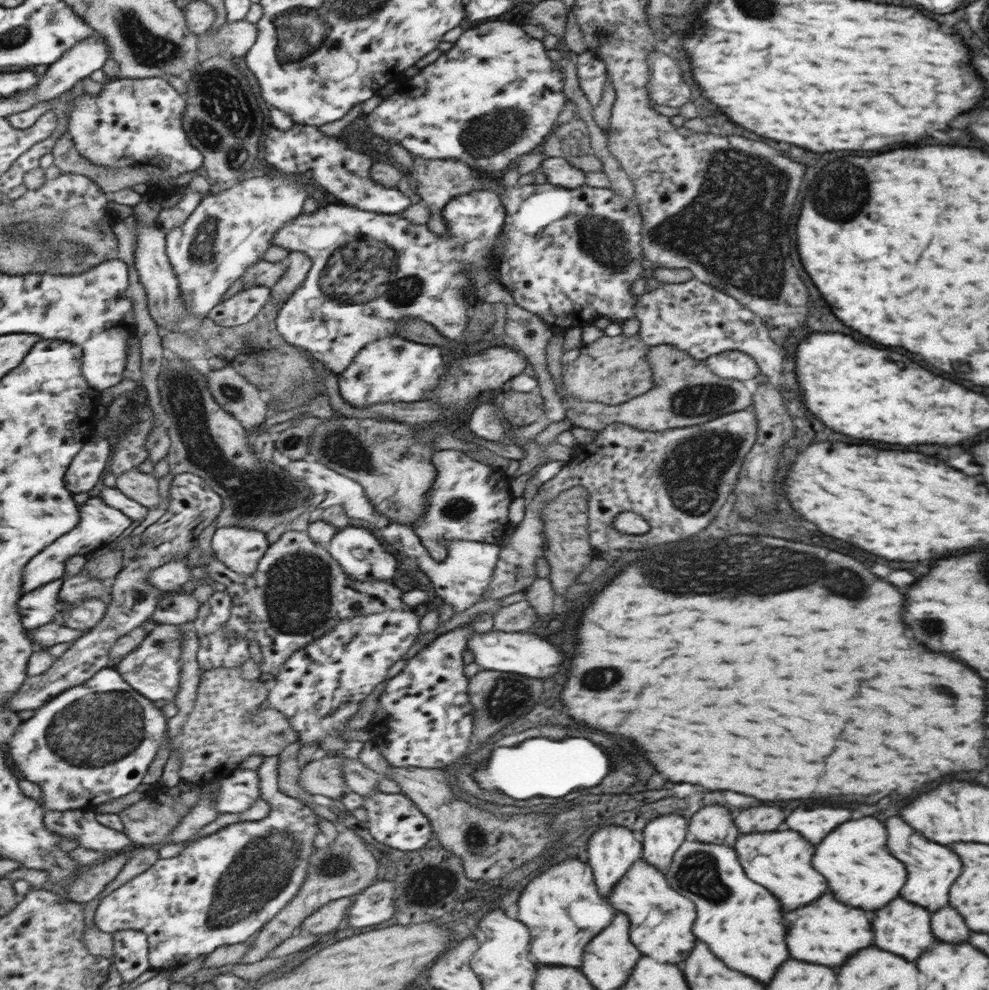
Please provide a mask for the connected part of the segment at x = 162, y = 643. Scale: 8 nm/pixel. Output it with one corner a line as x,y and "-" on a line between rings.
179,624
152,625
145,642
131,654
125,656
122,662
115,665
123,676
133,685
133,688
153,701
175,701
182,692
182,666
186,648
186,633

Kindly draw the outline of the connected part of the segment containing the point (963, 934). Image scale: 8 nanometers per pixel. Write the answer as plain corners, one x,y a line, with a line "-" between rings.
946,906
942,912
934,912
934,936
938,936
942,942
962,944
968,942
970,930
964,924
962,916
954,908

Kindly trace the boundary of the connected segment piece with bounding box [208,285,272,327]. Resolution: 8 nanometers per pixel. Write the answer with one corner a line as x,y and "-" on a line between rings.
258,285
256,288
245,288
234,298
224,300
220,306
214,308
208,318
225,327
252,323
265,310
270,298
272,298
271,287

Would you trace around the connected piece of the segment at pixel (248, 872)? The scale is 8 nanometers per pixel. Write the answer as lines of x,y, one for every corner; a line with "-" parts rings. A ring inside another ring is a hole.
281,755
268,756
264,759
264,763
258,771
260,771
260,777
262,777
263,799
270,803
271,812
268,817
259,821
242,821
238,823
232,823
210,836
202,837
196,841
192,841
177,857
160,859
154,867
150,870
140,874
107,896
101,901
97,911
95,912
95,921
97,926
100,926
104,932
110,932
116,934
116,932
128,930
142,930
149,936
151,942
151,960
152,970
158,971
162,969
173,970
179,965
186,964
194,958
198,958
200,954
212,954
216,952
218,948
222,946
245,943
253,940
261,930
276,916
280,915
286,907
289,906
292,900
296,899
298,892
302,890
302,886
306,884
310,876
310,862
313,860
314,854
316,854
316,838
318,834
323,832
321,827
322,819
320,815
314,809
314,804
311,805
307,799
301,798
289,798
285,793
281,792
279,786
281,780

